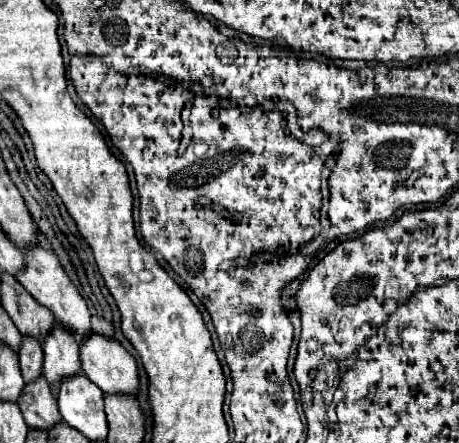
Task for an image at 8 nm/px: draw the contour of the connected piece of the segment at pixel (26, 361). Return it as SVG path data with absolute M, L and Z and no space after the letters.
M24 336L18 358L20 358L24 382L28 384L28 382L36 380L40 376L40 368L42 368L42 346L40 346L40 342L28 340L28 336Z

